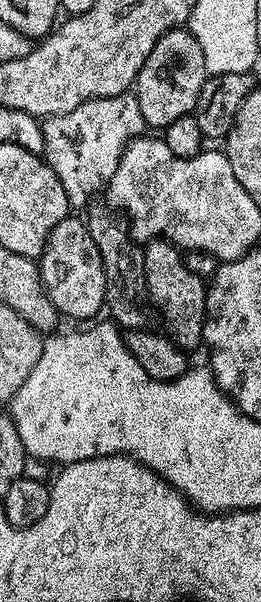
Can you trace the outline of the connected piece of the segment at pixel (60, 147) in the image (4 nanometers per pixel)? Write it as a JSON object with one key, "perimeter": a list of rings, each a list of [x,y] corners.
{"perimeter":[[[133,93],[90,99],[69,113],[48,116],[42,124],[44,159],[57,173],[72,210],[86,208],[93,201],[93,195],[100,192],[117,171],[128,143],[140,138],[145,131],[141,105],[137,105]]]}

